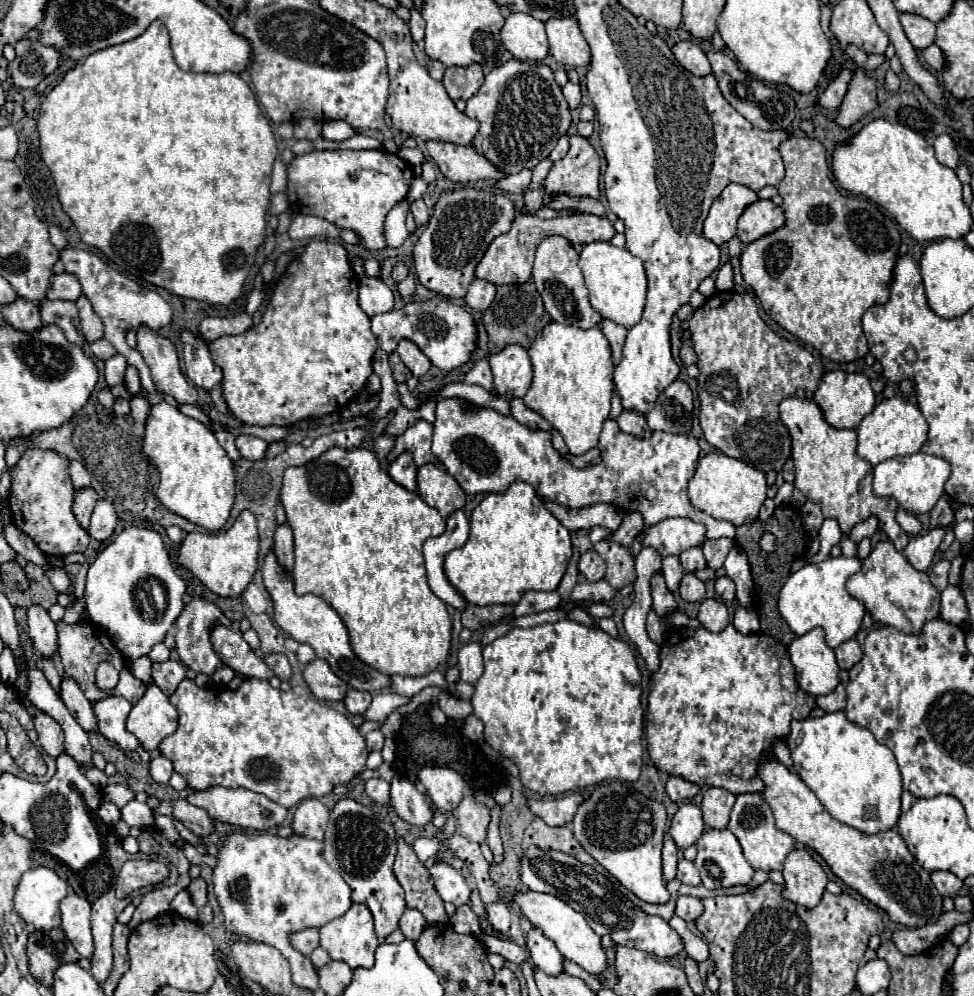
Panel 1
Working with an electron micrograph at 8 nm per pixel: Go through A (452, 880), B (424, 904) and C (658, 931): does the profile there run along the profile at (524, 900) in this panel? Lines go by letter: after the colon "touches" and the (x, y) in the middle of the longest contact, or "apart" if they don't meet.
A: apart
B: apart
C: touches (569, 905)

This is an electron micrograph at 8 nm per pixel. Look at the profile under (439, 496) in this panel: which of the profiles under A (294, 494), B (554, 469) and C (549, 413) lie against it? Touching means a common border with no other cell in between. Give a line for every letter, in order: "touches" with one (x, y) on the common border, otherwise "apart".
A: touches (430, 505)
B: touches (455, 479)
C: apart

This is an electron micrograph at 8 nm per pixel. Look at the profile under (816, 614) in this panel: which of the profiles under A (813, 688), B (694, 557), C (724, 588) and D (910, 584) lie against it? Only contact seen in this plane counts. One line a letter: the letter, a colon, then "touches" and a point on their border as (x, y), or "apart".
A: touches (824, 635)
B: apart
C: apart
D: touches (849, 592)

